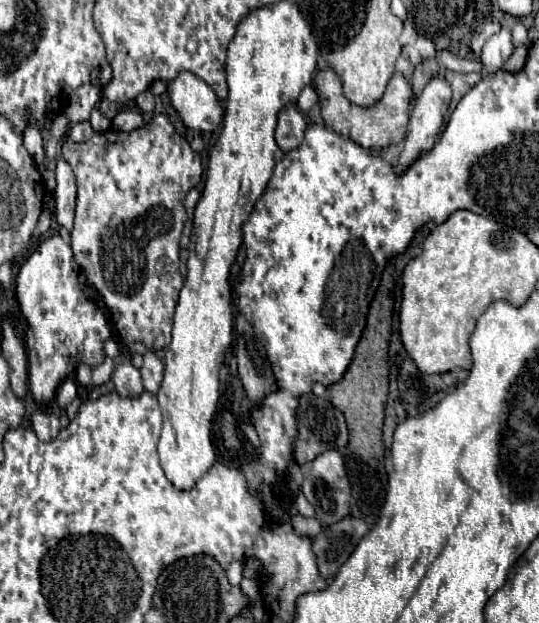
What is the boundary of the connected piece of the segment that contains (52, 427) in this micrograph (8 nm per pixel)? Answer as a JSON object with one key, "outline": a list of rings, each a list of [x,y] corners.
{"outline":[[[37,411],[37,413],[33,413],[31,423],[33,423],[33,429],[41,441],[51,441],[59,431],[59,419],[53,413]]]}

